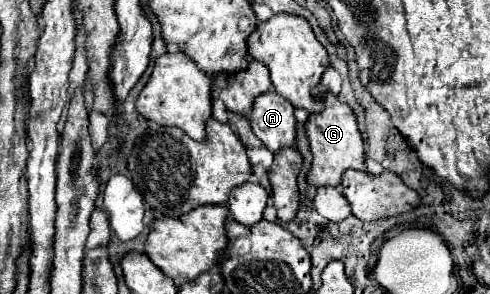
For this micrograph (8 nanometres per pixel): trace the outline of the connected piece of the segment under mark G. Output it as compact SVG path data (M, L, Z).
M331 92L323 94L323 104L325 104L325 110L311 112L307 122L305 122L309 148L313 154L307 182L317 186L317 188L319 186L339 186L343 172L349 168L363 168L365 170L363 138L357 130L357 120L355 120L353 110L347 104L343 104L337 96L333 96Z

